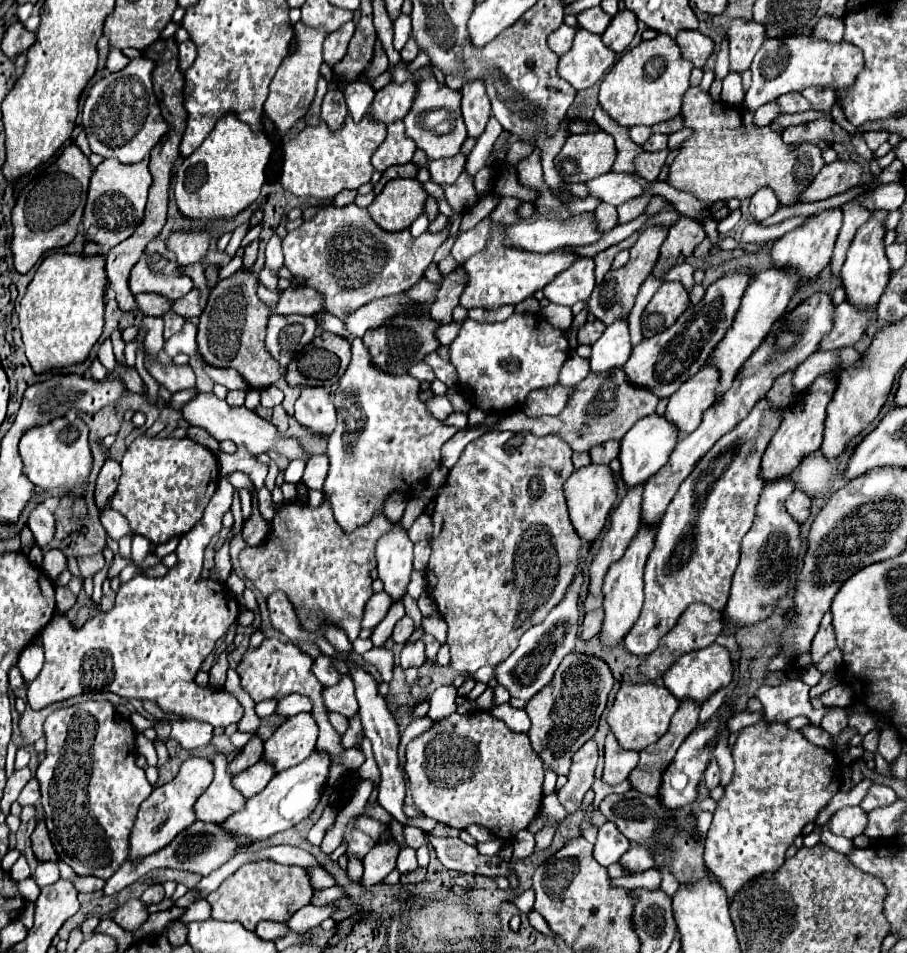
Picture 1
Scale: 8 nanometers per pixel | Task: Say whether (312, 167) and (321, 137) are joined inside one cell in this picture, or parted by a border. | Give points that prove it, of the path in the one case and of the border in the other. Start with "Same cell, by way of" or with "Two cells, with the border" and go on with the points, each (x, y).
Same cell, by way of (324, 156)

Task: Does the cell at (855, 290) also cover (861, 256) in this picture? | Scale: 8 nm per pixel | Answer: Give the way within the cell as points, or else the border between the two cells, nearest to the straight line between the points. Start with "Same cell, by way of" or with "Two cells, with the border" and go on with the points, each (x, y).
Same cell, by way of (852, 273)

